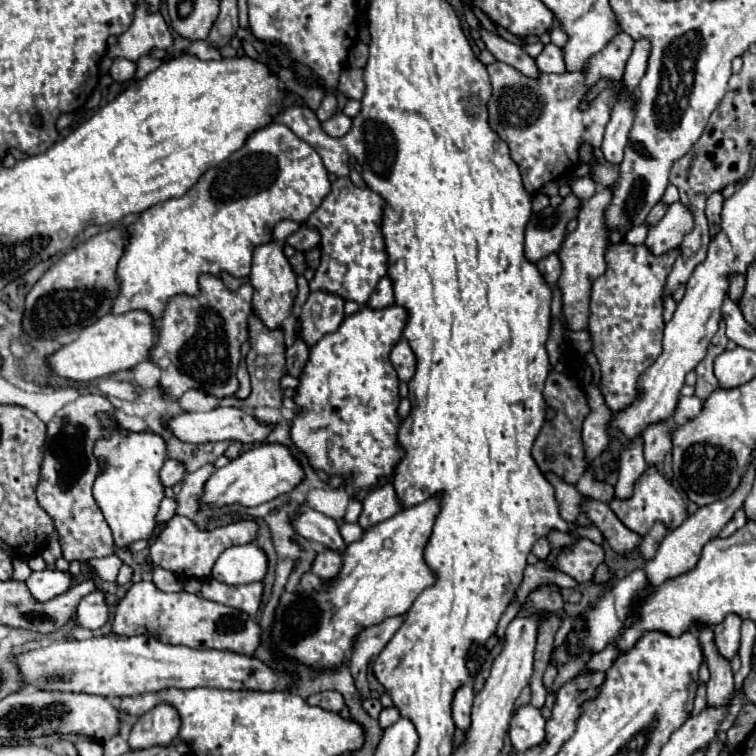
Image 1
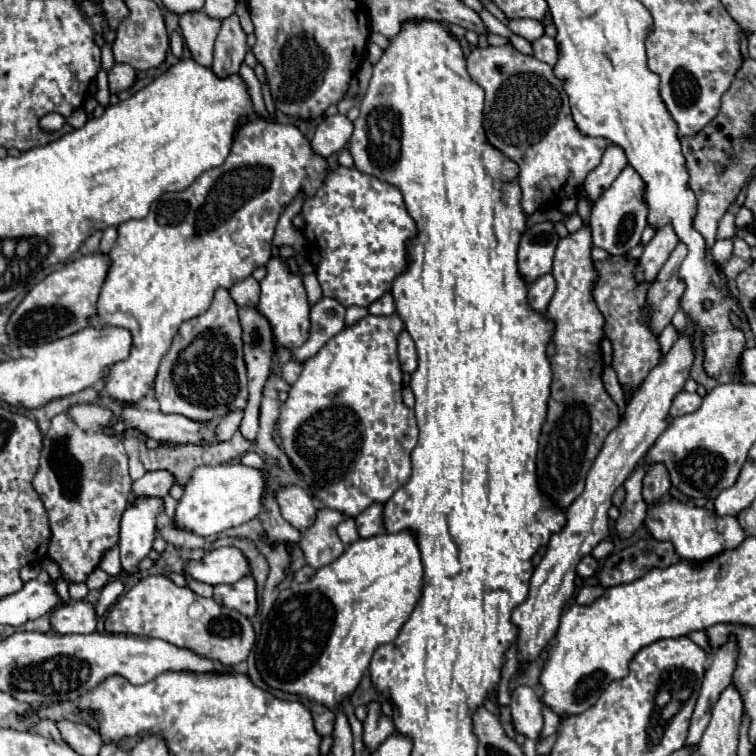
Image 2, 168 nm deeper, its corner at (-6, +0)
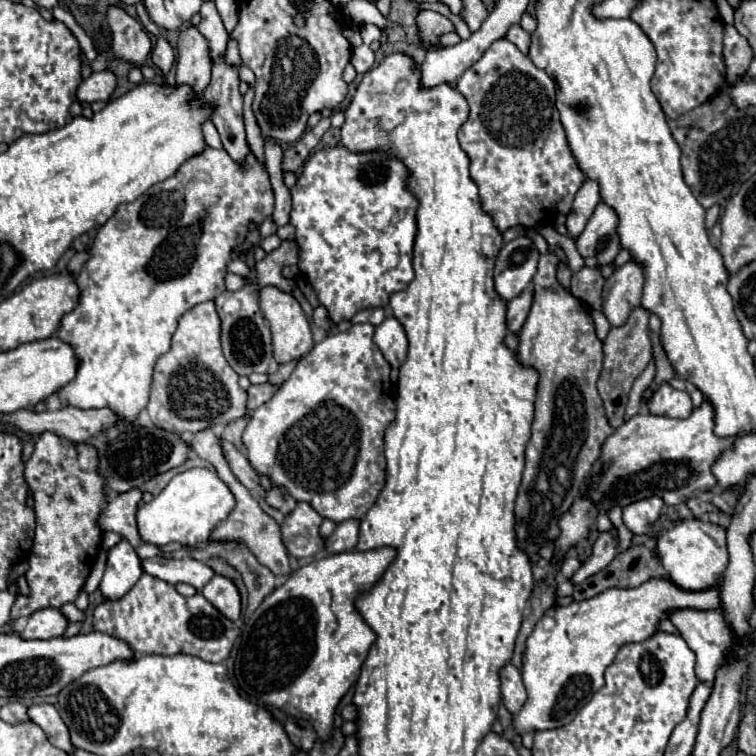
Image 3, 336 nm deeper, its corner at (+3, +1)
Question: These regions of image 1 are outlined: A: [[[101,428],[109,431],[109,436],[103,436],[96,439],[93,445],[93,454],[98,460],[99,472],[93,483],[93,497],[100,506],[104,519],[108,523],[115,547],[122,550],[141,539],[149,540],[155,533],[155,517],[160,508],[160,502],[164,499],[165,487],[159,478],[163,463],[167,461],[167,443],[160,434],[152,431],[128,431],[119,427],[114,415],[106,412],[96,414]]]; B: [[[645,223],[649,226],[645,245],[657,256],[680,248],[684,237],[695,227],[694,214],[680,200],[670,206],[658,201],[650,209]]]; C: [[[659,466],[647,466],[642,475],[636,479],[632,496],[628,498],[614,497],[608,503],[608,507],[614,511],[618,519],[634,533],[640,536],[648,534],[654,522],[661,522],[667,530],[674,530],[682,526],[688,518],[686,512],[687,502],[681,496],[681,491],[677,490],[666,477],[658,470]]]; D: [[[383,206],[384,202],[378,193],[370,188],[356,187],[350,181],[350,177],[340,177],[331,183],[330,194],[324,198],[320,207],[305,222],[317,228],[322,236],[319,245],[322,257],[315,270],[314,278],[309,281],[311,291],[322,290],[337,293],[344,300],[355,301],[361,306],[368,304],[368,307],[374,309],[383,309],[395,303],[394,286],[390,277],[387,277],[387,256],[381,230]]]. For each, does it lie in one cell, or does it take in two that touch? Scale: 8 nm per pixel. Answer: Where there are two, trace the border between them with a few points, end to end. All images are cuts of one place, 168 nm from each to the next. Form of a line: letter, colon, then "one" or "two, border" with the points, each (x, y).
A: one
B: two, border (668, 205), (661, 218), (649, 227)
C: one
D: two, border (386, 276), (377, 283), (369, 295), (367, 303)

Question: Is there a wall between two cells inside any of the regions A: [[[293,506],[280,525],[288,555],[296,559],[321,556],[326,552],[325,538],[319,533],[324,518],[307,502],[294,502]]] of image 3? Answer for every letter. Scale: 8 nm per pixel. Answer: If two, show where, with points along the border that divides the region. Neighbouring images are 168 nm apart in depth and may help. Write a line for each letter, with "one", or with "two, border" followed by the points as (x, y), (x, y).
A: one

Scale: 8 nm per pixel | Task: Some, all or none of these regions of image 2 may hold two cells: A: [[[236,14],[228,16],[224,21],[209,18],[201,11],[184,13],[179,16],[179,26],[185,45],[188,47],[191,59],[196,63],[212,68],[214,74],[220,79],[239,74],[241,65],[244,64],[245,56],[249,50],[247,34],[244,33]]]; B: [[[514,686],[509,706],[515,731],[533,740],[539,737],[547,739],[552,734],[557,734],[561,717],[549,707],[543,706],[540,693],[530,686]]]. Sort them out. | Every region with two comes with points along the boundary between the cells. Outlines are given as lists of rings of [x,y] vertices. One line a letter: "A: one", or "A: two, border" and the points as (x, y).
A: two, border (221, 22), (214, 41), (211, 67)
B: two, border (543, 706), (540, 712), (542, 725), (539, 736)

